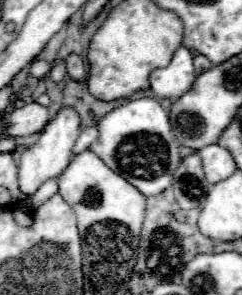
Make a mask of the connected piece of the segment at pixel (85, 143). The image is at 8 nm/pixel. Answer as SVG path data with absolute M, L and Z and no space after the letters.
M97 125L83 127L83 129L81 129L81 135L79 135L79 139L77 139L75 147L73 147L73 151L75 151L75 153L81 153L81 151L89 149L91 143L93 143L97 137L99 137L99 129L97 129Z

